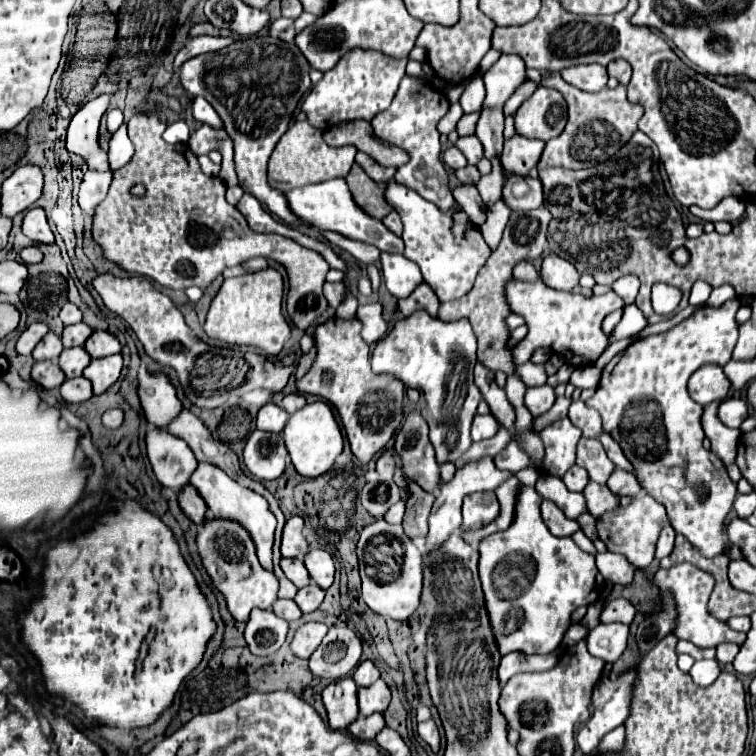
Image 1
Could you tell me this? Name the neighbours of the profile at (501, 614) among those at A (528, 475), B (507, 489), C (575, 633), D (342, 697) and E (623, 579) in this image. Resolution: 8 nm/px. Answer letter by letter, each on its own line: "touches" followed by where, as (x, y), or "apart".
A: touches (526, 485)
B: touches (513, 515)
C: touches (564, 634)
D: apart
E: touches (598, 569)

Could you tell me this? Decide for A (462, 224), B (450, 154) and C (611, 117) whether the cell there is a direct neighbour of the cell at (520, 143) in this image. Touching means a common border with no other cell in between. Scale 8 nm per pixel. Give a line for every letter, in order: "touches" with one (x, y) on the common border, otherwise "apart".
A: apart
B: apart
C: touches (541, 154)

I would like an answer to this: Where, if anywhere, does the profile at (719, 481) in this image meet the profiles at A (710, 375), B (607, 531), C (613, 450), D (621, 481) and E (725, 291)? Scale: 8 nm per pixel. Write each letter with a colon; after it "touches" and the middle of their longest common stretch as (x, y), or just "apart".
A: touches (690, 377)
B: touches (658, 502)
C: touches (620, 448)
D: touches (638, 481)
E: touches (720, 305)

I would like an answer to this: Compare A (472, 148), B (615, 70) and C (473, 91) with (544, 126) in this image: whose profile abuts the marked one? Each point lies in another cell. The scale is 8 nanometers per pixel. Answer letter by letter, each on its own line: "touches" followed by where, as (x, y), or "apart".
A: apart
B: apart
C: apart

